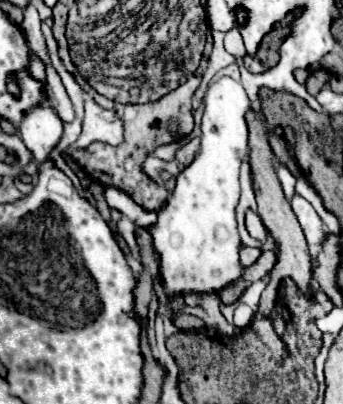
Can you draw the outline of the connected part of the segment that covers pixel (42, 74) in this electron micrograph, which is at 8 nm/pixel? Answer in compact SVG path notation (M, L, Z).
M30 51L30 55L28 55L28 73L30 73L30 77L34 77L36 81L40 81L40 83L44 83L46 85L46 65Z

